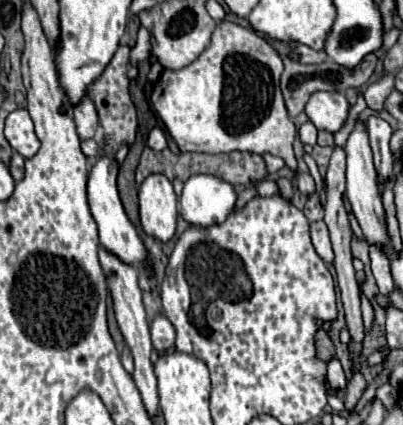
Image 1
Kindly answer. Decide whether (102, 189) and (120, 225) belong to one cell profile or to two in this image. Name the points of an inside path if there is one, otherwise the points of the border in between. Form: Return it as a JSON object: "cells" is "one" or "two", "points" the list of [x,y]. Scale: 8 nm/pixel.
{"cells":"one","points":[[110,208]]}

